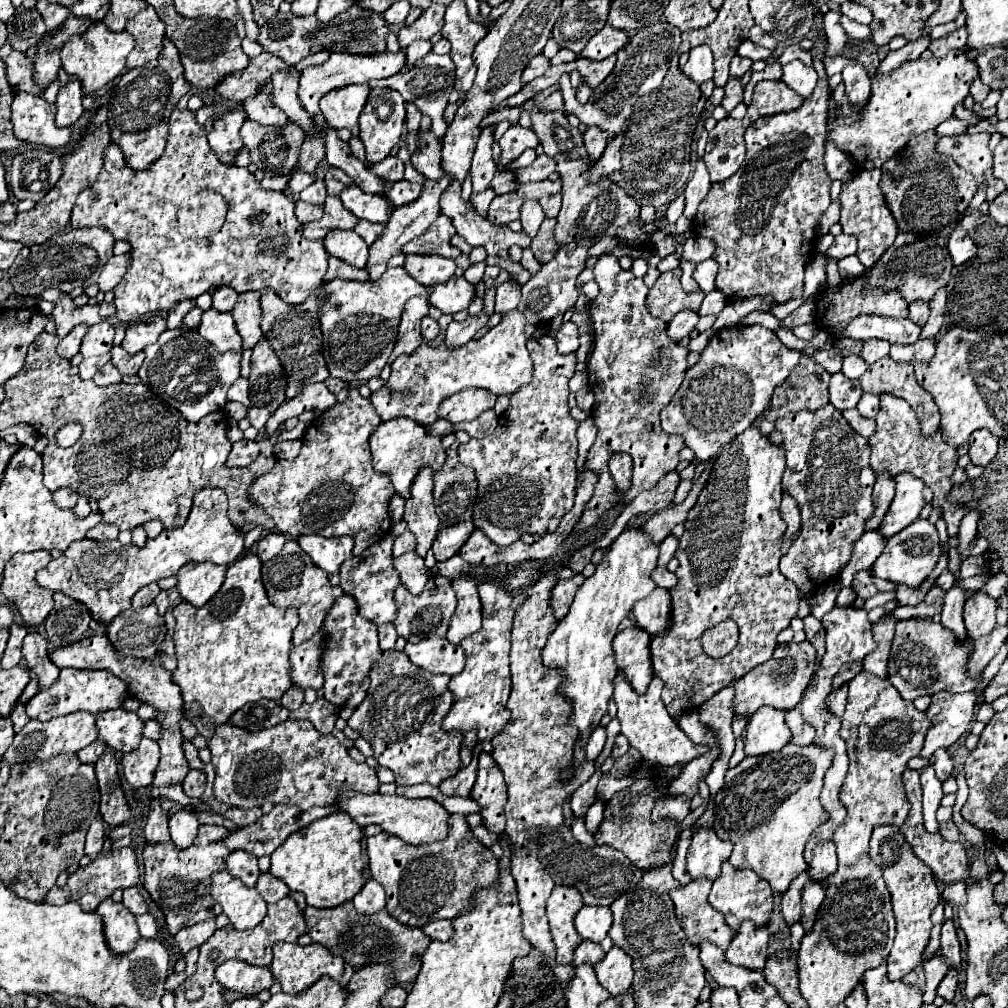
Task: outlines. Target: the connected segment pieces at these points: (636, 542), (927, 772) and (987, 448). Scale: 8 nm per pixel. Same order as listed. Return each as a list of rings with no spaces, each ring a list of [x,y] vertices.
[[[625,528],[611,544],[607,556],[597,564],[591,578],[583,582],[571,604],[569,614],[557,624],[543,646],[543,664],[563,672],[557,692],[571,702],[569,726],[579,730],[579,742],[585,746],[593,728],[599,726],[601,716],[607,712],[607,702],[613,696],[613,680],[617,676],[615,660],[611,656],[611,640],[617,634],[617,626],[631,614],[637,600],[649,596],[655,590],[651,572],[657,566],[659,548],[639,528]]]
[[[933,764],[921,768],[921,788],[923,788],[923,818],[925,818],[925,828],[927,828],[927,832],[937,832],[939,830],[939,822],[935,818],[935,810],[939,808],[943,792],[941,792],[941,782],[935,776]]]
[[[975,430],[969,436],[969,458],[975,466],[987,466],[991,458],[997,454],[997,438],[987,430]]]

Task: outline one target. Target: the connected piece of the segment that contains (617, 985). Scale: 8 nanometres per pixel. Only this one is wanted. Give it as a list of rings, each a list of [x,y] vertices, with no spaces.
[[[613,946],[605,958],[593,966],[597,980],[603,988],[609,990],[613,998],[621,998],[629,992],[633,982],[633,958],[625,954],[621,948]]]

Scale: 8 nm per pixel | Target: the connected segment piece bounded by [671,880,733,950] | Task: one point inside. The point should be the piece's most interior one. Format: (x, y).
(699, 921)

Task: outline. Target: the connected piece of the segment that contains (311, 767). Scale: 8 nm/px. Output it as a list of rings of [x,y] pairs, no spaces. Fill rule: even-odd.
[[[285,720],[269,730],[249,732],[237,728],[233,724],[221,724],[215,728],[215,734],[209,740],[211,750],[211,764],[215,768],[215,782],[213,782],[213,798],[221,804],[237,806],[237,808],[253,808],[263,806],[265,802],[271,804],[297,804],[303,810],[311,810],[315,806],[331,806],[339,800],[343,790],[375,794],[379,790],[379,780],[373,768],[367,764],[357,764],[349,756],[347,748],[341,746],[331,734],[323,736],[315,732],[309,720]]]

